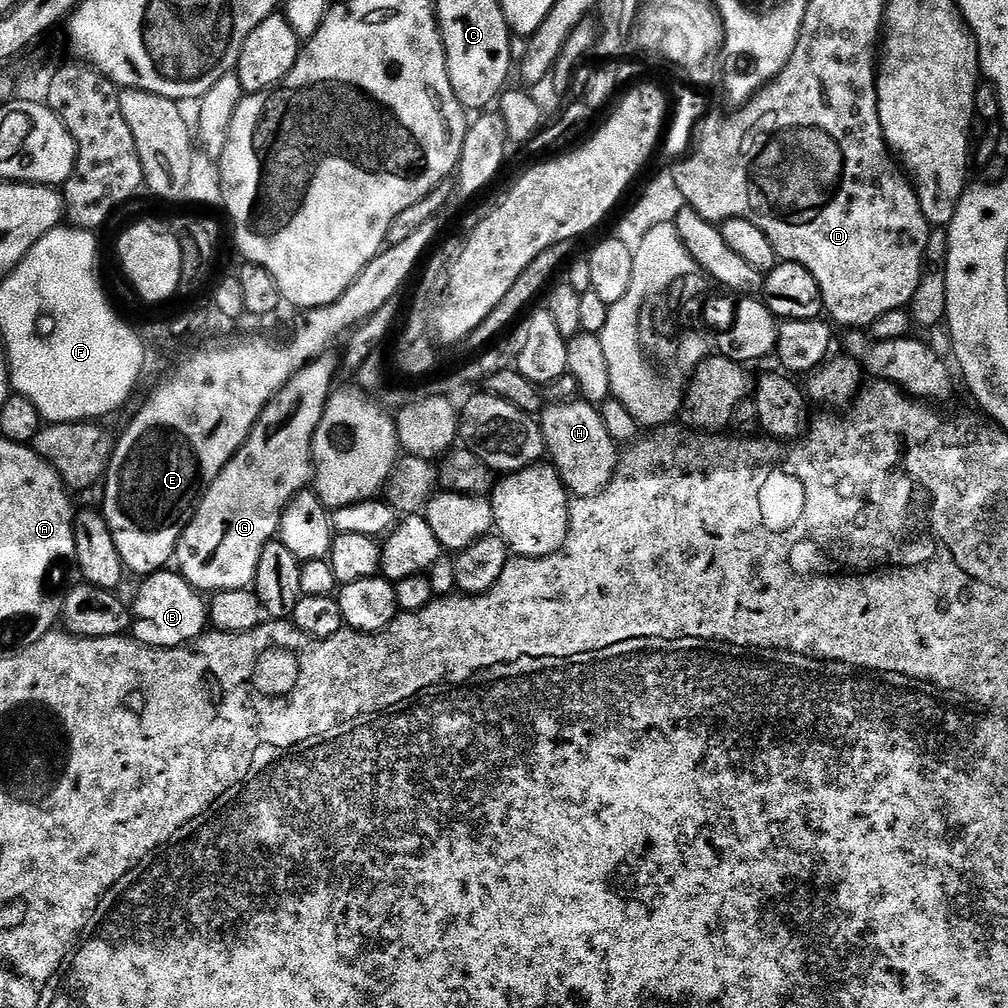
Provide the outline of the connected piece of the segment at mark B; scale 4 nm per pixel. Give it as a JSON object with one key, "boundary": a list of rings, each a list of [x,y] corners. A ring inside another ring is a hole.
{"boundary":[[[179,571],[155,572],[153,576],[143,577],[141,584],[144,585],[137,590],[136,601],[131,601],[130,604],[131,639],[151,648],[182,648],[191,645],[199,636],[204,635],[210,620],[205,597],[193,588]]]}

